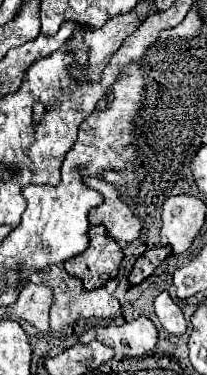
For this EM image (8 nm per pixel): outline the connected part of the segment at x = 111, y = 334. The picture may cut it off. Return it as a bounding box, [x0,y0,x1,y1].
[81,317,157,357]

